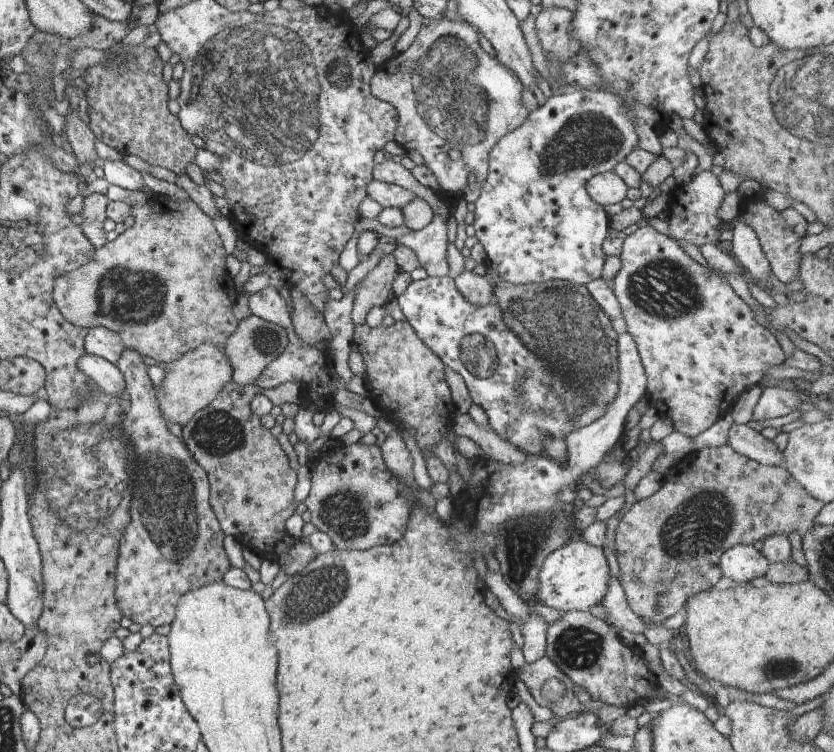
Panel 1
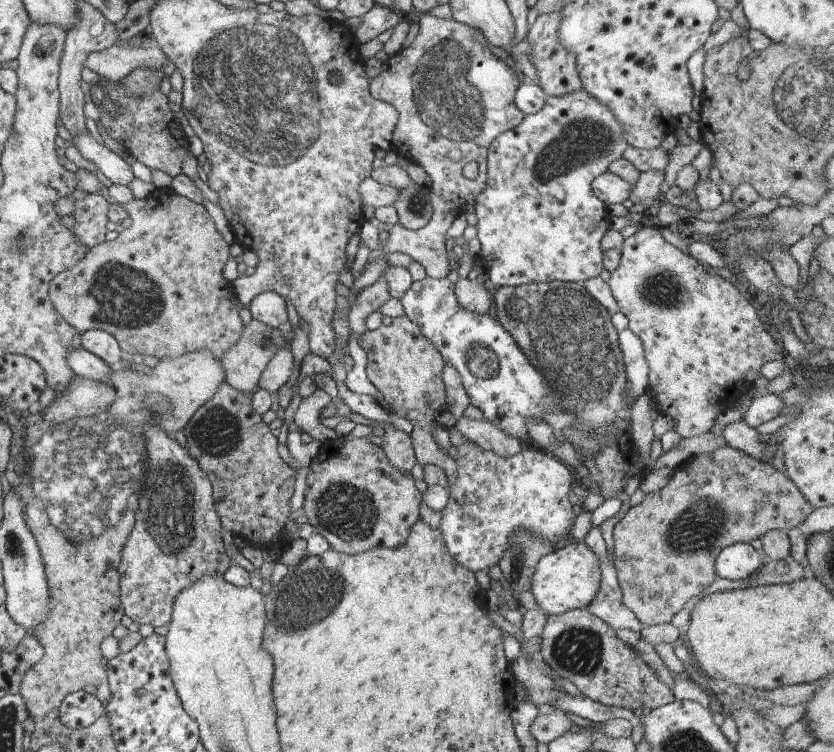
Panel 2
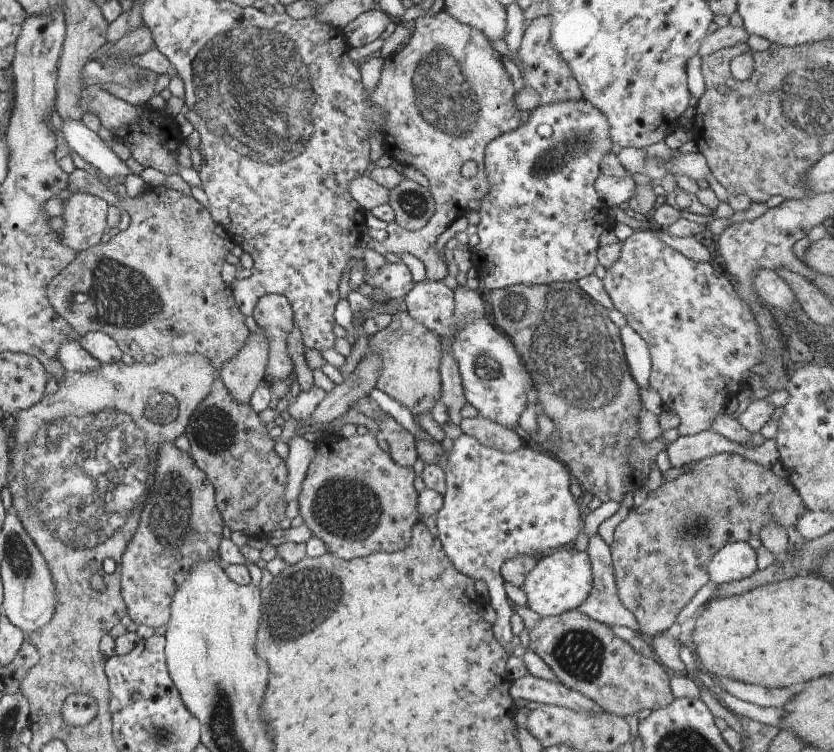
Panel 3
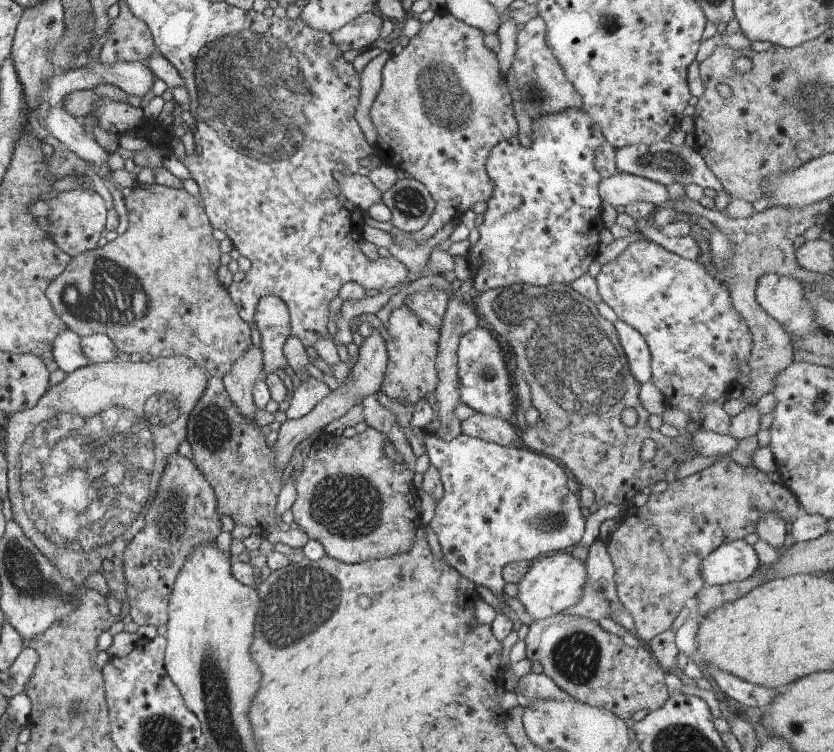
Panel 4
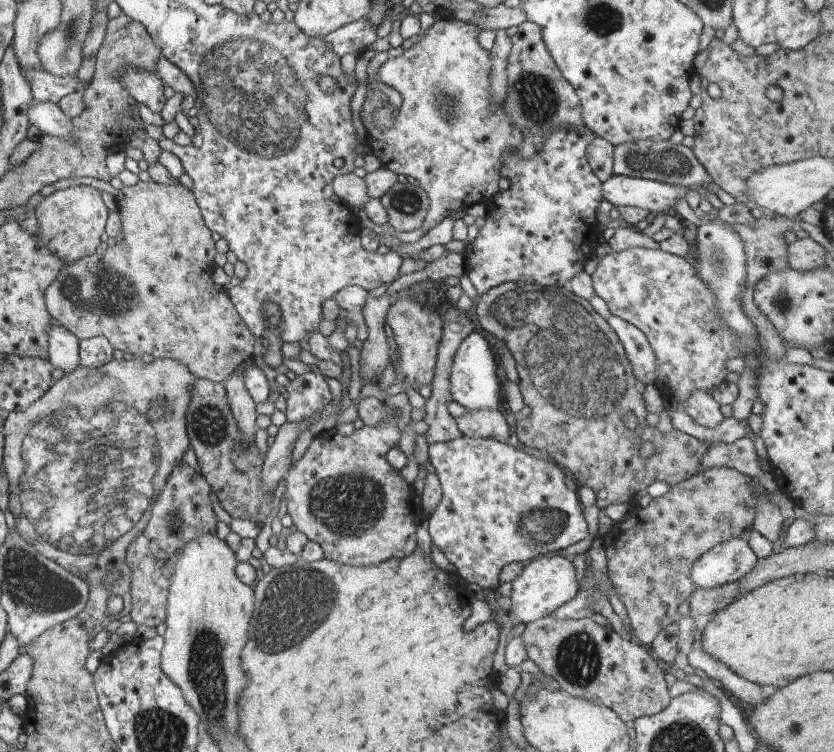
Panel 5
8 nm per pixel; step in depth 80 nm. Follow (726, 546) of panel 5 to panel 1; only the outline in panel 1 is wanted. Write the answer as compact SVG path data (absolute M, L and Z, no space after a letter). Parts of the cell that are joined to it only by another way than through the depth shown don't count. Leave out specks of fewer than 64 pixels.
M734 544L721 556L719 563L721 573L738 583L749 583L765 576L770 566L768 559L753 544Z

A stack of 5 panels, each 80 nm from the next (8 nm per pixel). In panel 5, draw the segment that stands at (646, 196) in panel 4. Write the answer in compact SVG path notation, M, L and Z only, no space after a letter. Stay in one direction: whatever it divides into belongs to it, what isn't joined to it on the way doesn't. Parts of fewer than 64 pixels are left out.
M613 175L603 183L603 199L614 207L634 207L646 210L650 217L673 213L676 203L686 200L692 187L682 187L651 179Z

